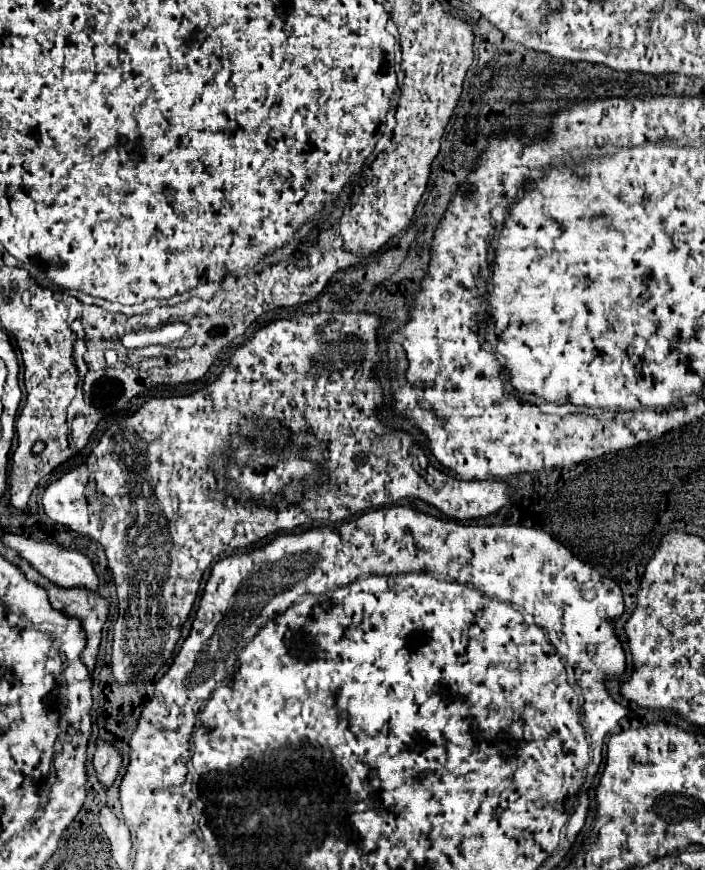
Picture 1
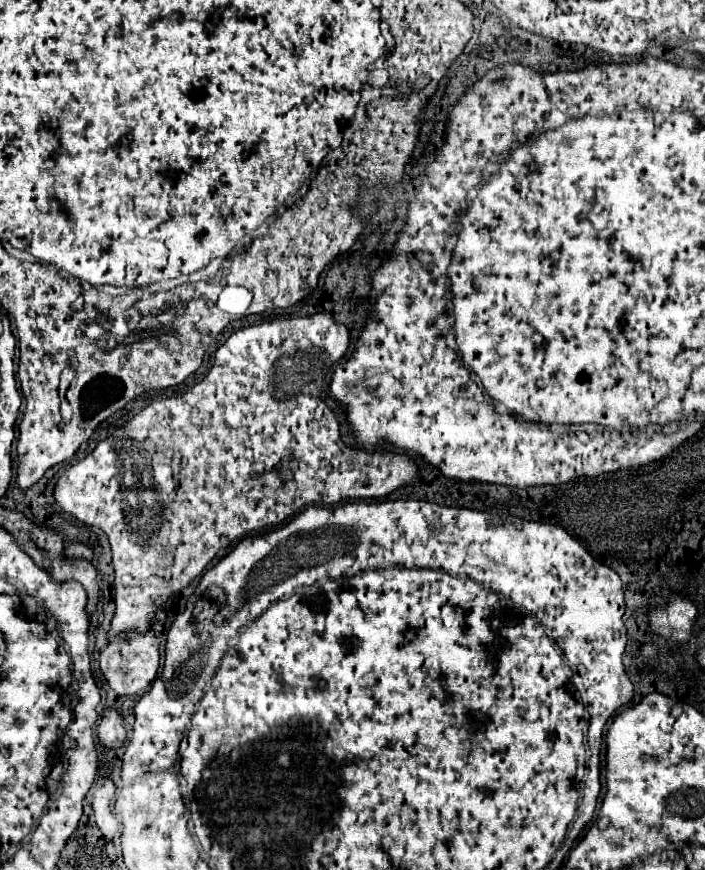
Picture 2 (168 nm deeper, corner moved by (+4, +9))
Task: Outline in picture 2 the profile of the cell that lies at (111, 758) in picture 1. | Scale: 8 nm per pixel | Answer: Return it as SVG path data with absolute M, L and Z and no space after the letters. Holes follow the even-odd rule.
M107 707L97 727L97 735L103 747L119 749L125 741L125 719L115 707Z

